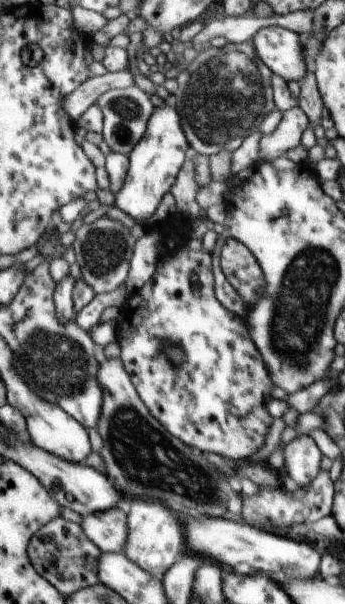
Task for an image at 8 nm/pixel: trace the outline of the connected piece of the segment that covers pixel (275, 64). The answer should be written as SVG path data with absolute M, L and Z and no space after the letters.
M278 26L261 27L251 37L251 44L257 58L271 71L279 75L284 81L296 81L306 73L309 66L306 65L301 51L303 49L298 35L293 31Z

